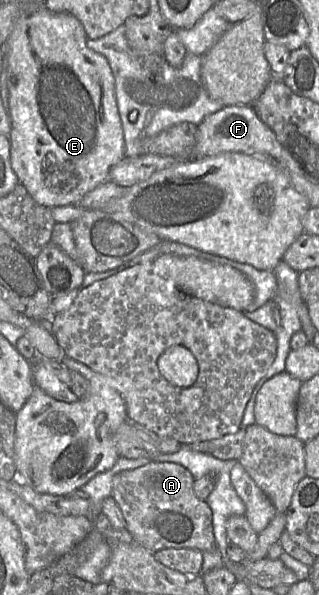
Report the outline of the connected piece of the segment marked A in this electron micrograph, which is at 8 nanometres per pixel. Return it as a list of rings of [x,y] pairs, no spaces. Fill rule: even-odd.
[[[150,462],[115,475],[112,496],[126,521],[125,529],[151,552],[168,548],[216,550],[212,510],[195,495],[194,482],[188,469],[172,462]]]

